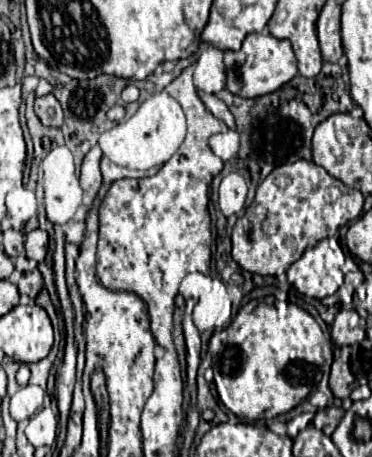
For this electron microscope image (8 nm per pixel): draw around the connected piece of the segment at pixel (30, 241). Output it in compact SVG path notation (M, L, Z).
M40 227L26 235L26 255L34 261L44 261L48 249L48 233Z

